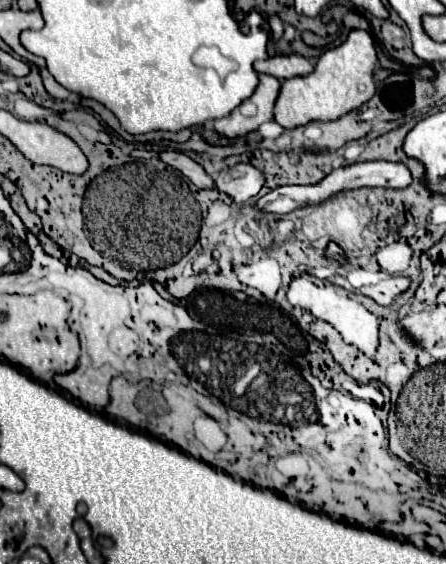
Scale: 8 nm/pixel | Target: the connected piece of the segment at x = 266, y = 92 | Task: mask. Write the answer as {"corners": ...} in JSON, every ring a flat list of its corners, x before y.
{"corners":[[258,74,258,86,254,94,244,100,236,110,232,110,228,116,214,120,214,130,234,138,238,134,248,134,256,130,262,122,272,120,272,108,278,96,280,80,274,76]]}

